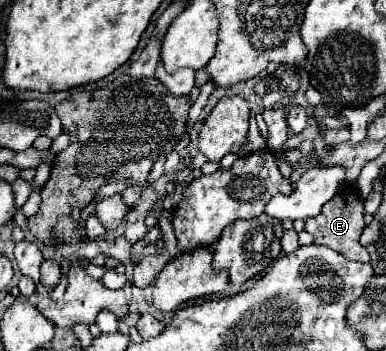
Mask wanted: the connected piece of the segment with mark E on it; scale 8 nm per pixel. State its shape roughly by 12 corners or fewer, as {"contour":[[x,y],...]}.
{"contour":[[342,185],[306,231],[348,259],[370,261],[358,189]]}

